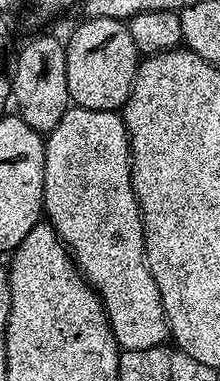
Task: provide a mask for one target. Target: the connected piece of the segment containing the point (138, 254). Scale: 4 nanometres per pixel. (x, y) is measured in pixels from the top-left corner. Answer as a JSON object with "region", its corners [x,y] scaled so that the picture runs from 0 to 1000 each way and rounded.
{"region":[[[314,281],[250,336],[205,360],[205,446],[195,449],[195,559],[218,588],[259,609],[295,651],[314,656],[336,685],[386,722],[391,738],[423,751],[427,764],[459,780],[477,808],[477,824],[495,840],[505,869],[523,879],[536,908],[555,919],[645,916],[650,911],[705,911],[750,906],[773,892],[768,843],[741,816],[741,785],[723,774],[723,753],[705,753],[705,732],[659,688],[659,609],[650,606],[650,575],[641,546],[623,530],[623,514],[605,499],[605,409],[586,402],[586,346],[568,331],[564,304],[532,291],[414,291],[409,286],[355,286]]]}

